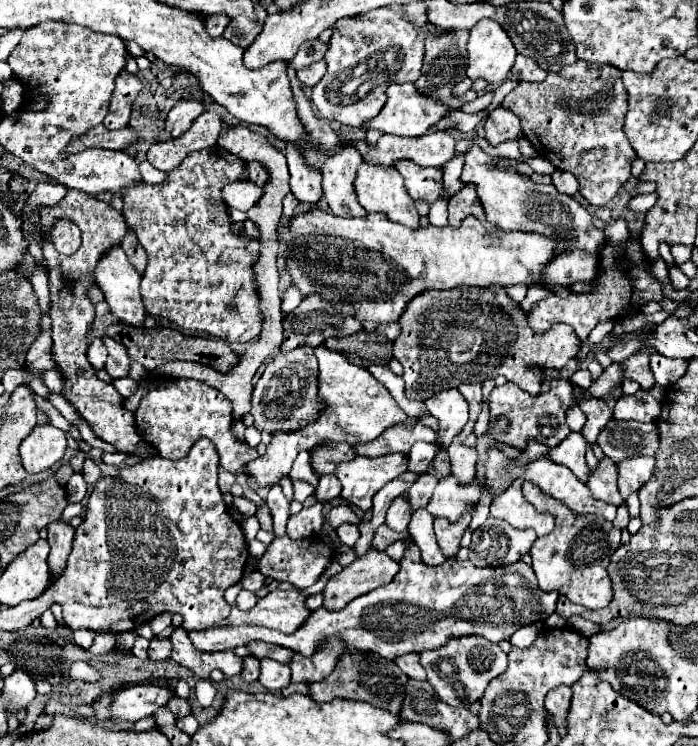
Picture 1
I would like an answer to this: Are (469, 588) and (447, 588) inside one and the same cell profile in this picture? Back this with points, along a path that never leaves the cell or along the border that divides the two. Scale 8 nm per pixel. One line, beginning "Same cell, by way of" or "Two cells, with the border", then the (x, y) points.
Same cell, by way of (447, 589)

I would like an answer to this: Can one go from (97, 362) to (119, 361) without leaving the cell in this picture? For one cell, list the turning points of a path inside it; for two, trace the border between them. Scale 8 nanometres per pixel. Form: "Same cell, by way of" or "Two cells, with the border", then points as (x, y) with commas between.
Two cells, with the border (102, 338), (102, 341), (104, 342), (104, 345), (106, 346), (108, 352), (107, 361), (104, 369)

